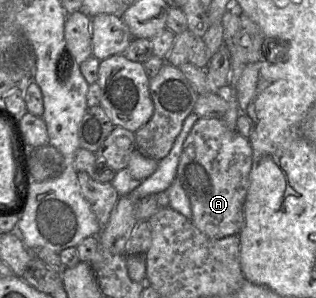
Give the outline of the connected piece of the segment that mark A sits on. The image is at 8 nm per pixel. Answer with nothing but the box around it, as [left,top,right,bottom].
[176,118,253,239]

